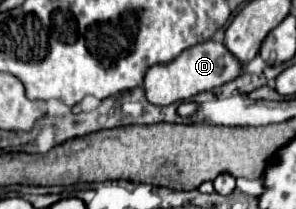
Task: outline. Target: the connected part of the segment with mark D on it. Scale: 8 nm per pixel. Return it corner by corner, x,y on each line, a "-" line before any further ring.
206,40
192,48
186,48
178,54
170,64
154,64
148,68
144,76
144,92
146,100
154,106
170,106
180,100
190,100
192,96
218,88
230,80
234,80
242,72
240,62
226,50
222,42

